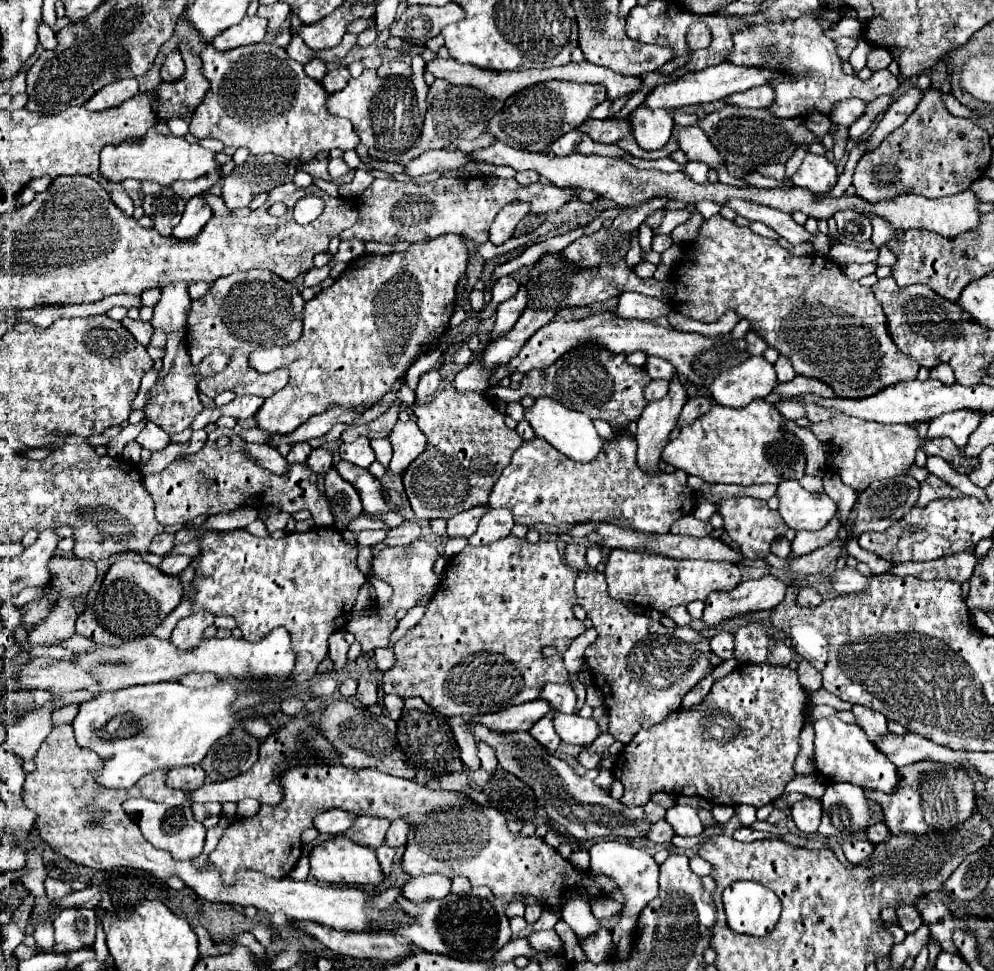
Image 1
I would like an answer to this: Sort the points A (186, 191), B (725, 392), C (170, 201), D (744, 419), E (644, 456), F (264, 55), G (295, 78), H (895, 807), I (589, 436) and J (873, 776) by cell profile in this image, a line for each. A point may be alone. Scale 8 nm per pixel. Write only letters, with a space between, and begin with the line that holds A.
A
B
C
D
E
F G
H
I
J

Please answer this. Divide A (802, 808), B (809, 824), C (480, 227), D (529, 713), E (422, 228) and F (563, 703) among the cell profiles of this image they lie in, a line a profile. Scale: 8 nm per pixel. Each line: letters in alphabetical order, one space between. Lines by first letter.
A B
C E
D
F

